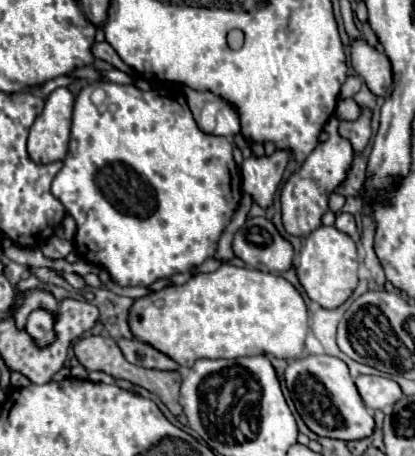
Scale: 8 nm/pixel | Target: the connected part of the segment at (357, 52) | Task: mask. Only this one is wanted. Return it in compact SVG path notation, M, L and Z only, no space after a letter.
M364 40L352 42L352 66L364 78L372 94L388 98L392 90L392 64Z

